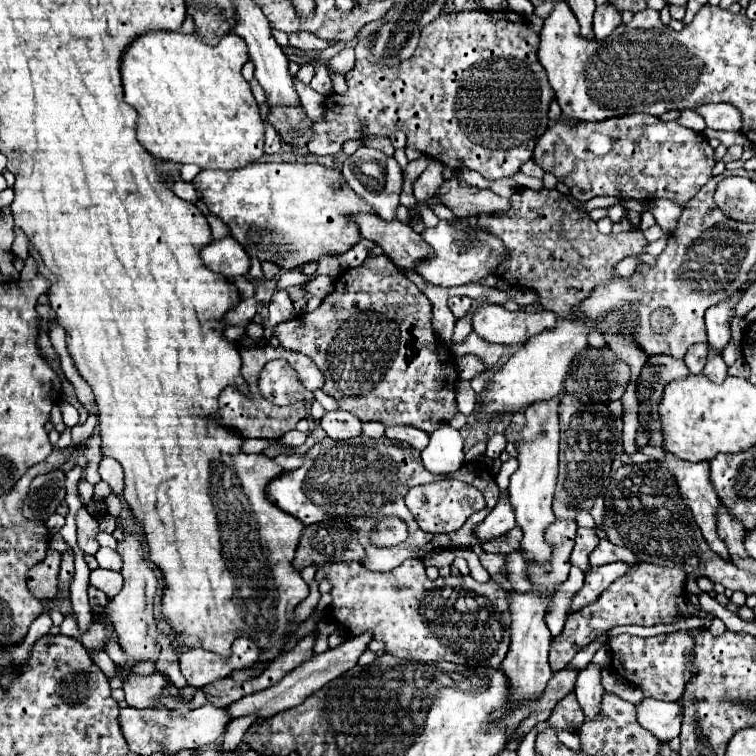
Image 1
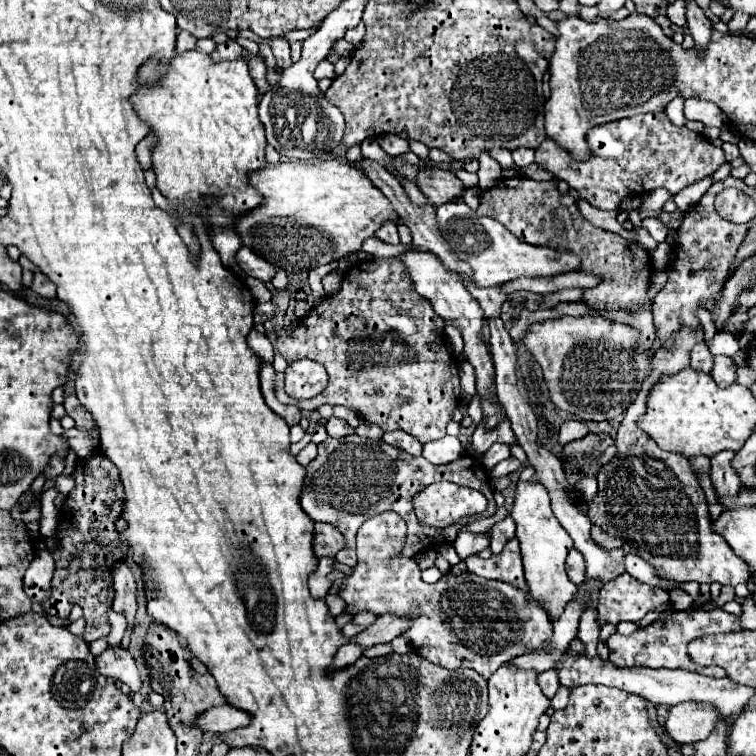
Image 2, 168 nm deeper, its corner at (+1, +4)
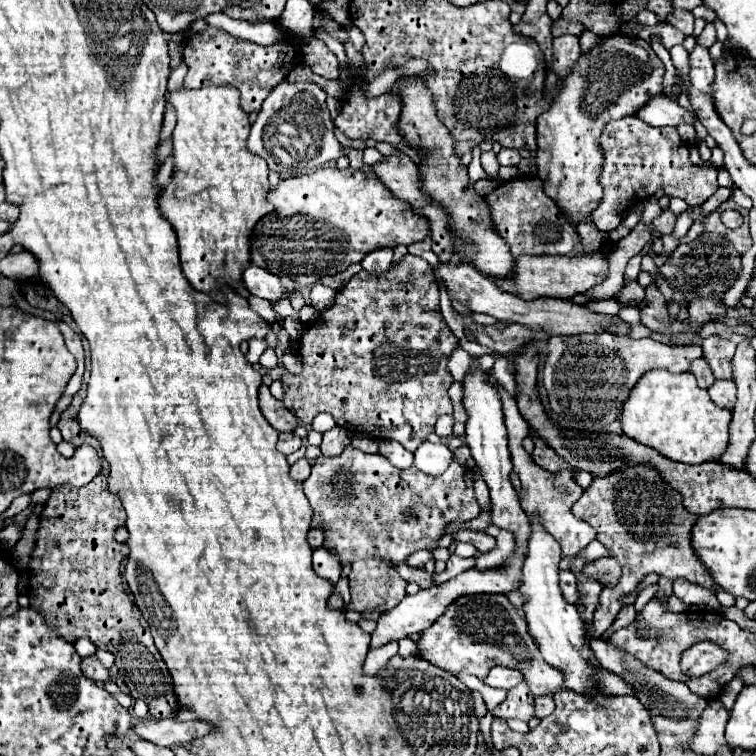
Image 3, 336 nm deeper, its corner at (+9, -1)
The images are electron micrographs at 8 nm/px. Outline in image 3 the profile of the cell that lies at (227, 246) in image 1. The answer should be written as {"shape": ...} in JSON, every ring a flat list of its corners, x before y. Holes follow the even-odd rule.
{"shape":[[249,264,243,270,243,284,253,296,259,296,265,300,279,300,285,294,285,288,281,286,279,278,255,264]]}

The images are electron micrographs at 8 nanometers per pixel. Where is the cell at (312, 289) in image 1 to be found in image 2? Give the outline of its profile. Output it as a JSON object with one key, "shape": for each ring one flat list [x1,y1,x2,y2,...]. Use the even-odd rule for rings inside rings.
{"shape":[[329,273,327,277,323,277,323,287,325,287,325,293,337,293,337,289,341,287,341,275]]}

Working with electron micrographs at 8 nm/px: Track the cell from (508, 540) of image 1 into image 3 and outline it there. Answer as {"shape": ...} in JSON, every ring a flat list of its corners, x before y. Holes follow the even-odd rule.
{"shape":[[459,530,453,539,457,543,469,542,469,544,473,544,479,552,491,552,493,546,495,546,495,538,489,536,489,534,483,532,483,530]]}

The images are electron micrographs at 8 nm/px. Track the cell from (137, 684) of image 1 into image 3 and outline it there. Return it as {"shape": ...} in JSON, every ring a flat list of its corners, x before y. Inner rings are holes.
{"shape":[[96,655,82,659,81,669,83,674,95,682,107,682,111,672,99,662]]}

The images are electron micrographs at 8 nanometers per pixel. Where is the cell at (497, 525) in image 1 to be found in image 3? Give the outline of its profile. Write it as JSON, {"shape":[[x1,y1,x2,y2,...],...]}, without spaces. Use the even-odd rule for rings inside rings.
{"shape":[[453,552,453,554,449,556,449,560,447,560,447,570,441,572,439,576,435,576,435,584,447,582,447,580,451,580,455,574,461,574,461,572,473,568,473,566,475,566,475,558,461,558,461,556,457,556,457,554]]}

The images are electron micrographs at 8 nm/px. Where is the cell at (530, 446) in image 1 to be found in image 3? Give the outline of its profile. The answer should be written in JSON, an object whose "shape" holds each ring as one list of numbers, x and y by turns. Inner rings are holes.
{"shape":[[529,516,529,524,531,536,527,542,527,554,521,566,521,584,519,584,519,592,525,598,523,612,527,618,529,634,539,646,539,652,545,658,545,662,559,666,559,670,565,670,567,686,573,692,593,696,597,694,593,686,593,666,599,666,599,662,593,658,589,644,585,644,587,628,577,612,577,606,569,604,559,588,561,546,553,536,549,536,549,532,545,532,537,516]]}

